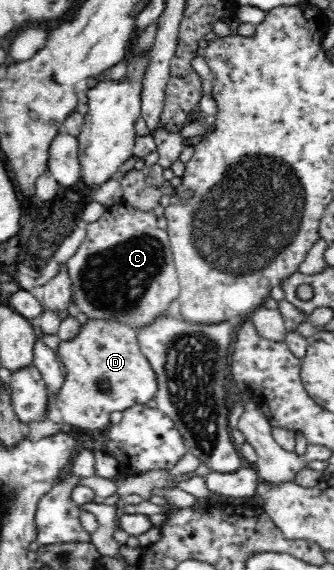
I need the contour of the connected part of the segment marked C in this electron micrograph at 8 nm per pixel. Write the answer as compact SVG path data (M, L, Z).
M125 201L107 207L98 220L87 223L86 236L66 265L73 288L73 310L84 312L89 319L109 318L138 330L154 322L172 300L179 298L180 285L167 230L158 227L153 210L138 210Z

